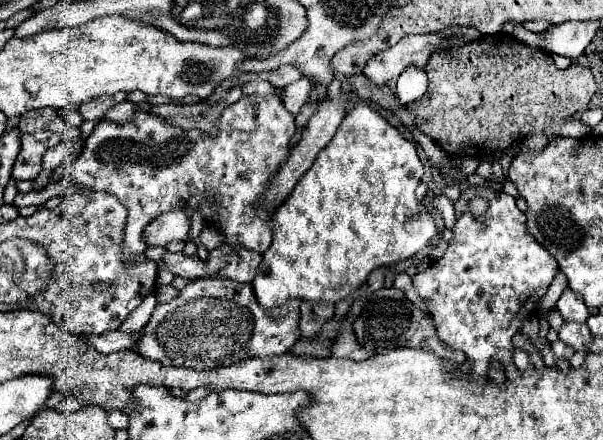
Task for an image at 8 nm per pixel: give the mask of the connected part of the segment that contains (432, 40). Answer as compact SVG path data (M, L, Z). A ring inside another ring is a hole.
M441 34L405 36L399 44L373 56L367 62L363 76L373 84L387 84L391 80L397 80L407 66L425 66L429 56L439 48L443 40L445 36Z

